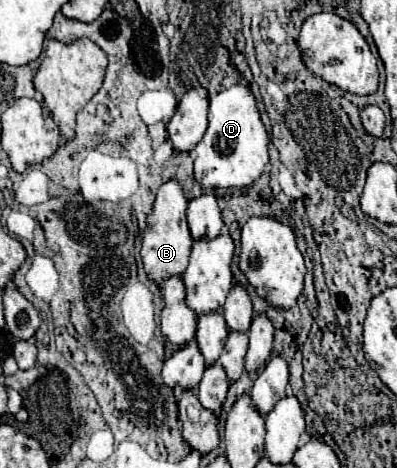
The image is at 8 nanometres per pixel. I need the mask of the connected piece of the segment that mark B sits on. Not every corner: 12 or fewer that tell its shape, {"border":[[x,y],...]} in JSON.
{"border":[[183,188],[157,192],[141,260],[149,280],[183,276],[193,240]]}

